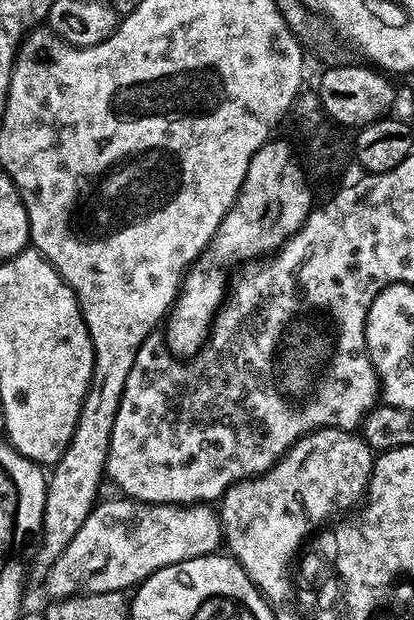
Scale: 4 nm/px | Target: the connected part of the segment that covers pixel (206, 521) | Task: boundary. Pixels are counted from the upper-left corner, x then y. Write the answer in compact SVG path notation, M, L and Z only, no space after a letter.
M101 500L86 523L78 527L78 535L66 543L66 551L48 568L49 598L128 591L162 567L206 557L221 548L224 531L220 514L211 504L151 505L145 501L119 500Z

